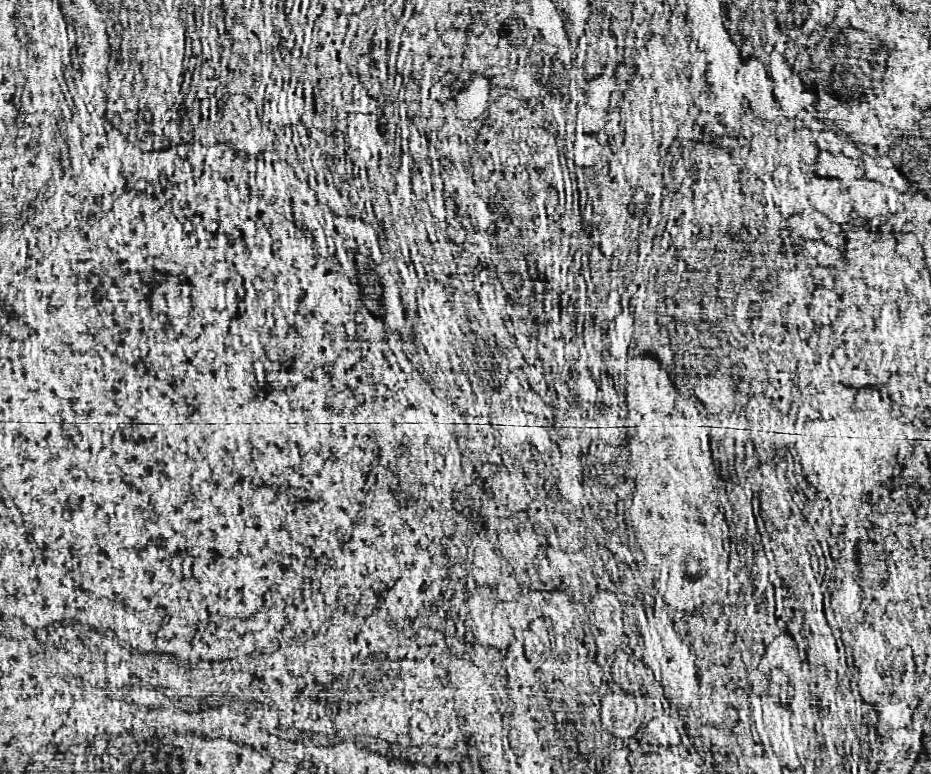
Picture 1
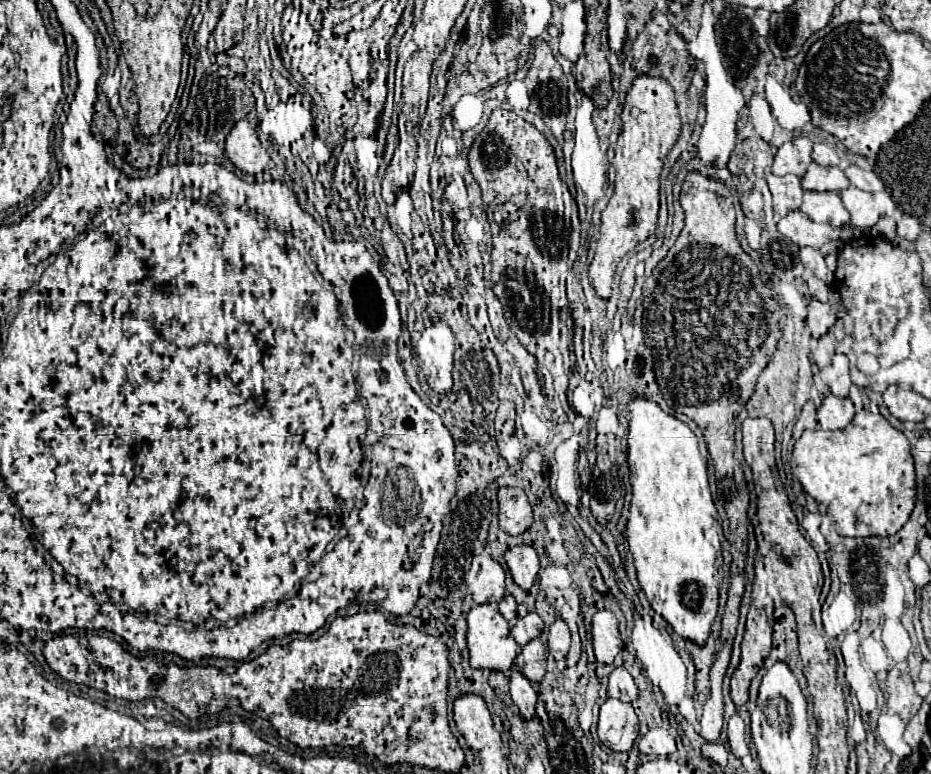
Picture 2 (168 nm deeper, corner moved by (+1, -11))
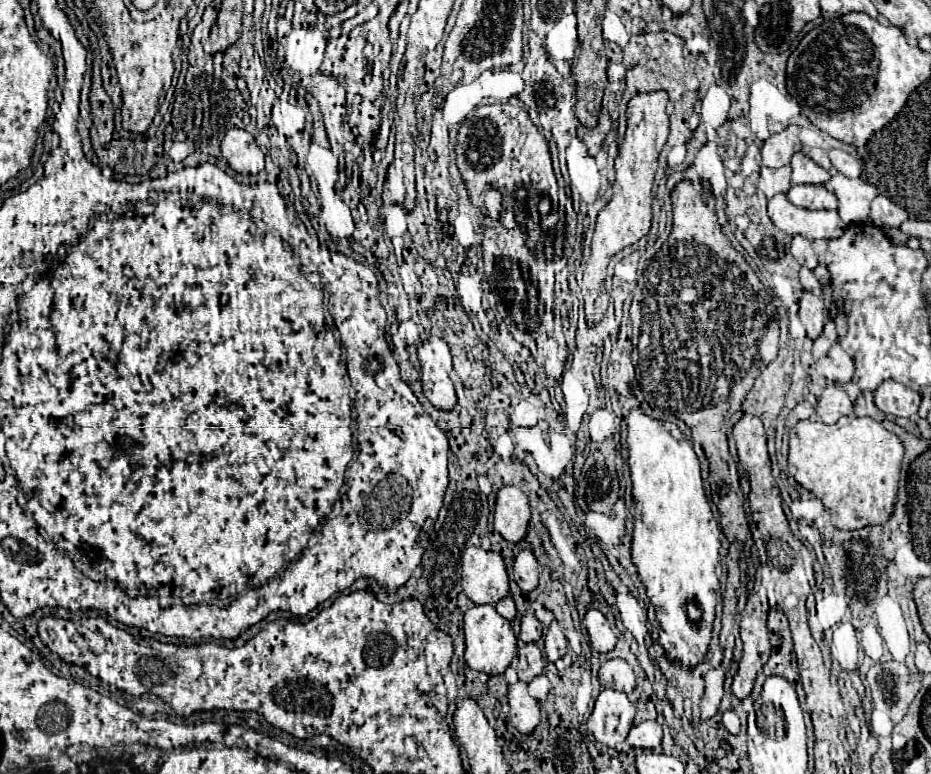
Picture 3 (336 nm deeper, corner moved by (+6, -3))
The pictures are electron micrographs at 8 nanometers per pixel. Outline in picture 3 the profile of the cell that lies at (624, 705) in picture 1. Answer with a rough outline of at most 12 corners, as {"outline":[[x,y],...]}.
{"outline":[[605,689],[587,727],[599,743],[627,739],[635,707],[627,695]]}

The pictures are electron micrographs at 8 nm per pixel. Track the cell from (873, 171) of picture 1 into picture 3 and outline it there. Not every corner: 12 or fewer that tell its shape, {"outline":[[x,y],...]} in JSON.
{"outline":[[831,149],[835,171],[845,177],[861,177],[861,159],[841,149]]}

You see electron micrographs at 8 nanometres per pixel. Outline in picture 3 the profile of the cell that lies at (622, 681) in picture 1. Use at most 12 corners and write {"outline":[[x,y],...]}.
{"outline":[[625,659],[599,669],[605,687],[623,693],[635,689],[635,675]]}

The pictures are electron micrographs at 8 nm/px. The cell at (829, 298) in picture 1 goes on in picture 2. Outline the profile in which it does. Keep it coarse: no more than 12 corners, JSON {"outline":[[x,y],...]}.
{"outline":[[808,303],[806,325],[814,339],[826,335],[836,323],[828,303]]}

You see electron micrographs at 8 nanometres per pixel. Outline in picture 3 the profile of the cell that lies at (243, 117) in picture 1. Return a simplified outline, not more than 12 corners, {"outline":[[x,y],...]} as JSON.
{"outline":[[233,127],[221,141],[229,167],[257,175],[265,155],[251,133]]}

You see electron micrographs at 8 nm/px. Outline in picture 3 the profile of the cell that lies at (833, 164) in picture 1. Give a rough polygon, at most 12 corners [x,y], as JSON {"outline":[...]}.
{"outline":[[803,153],[791,159],[793,185],[821,185],[831,173]]}

